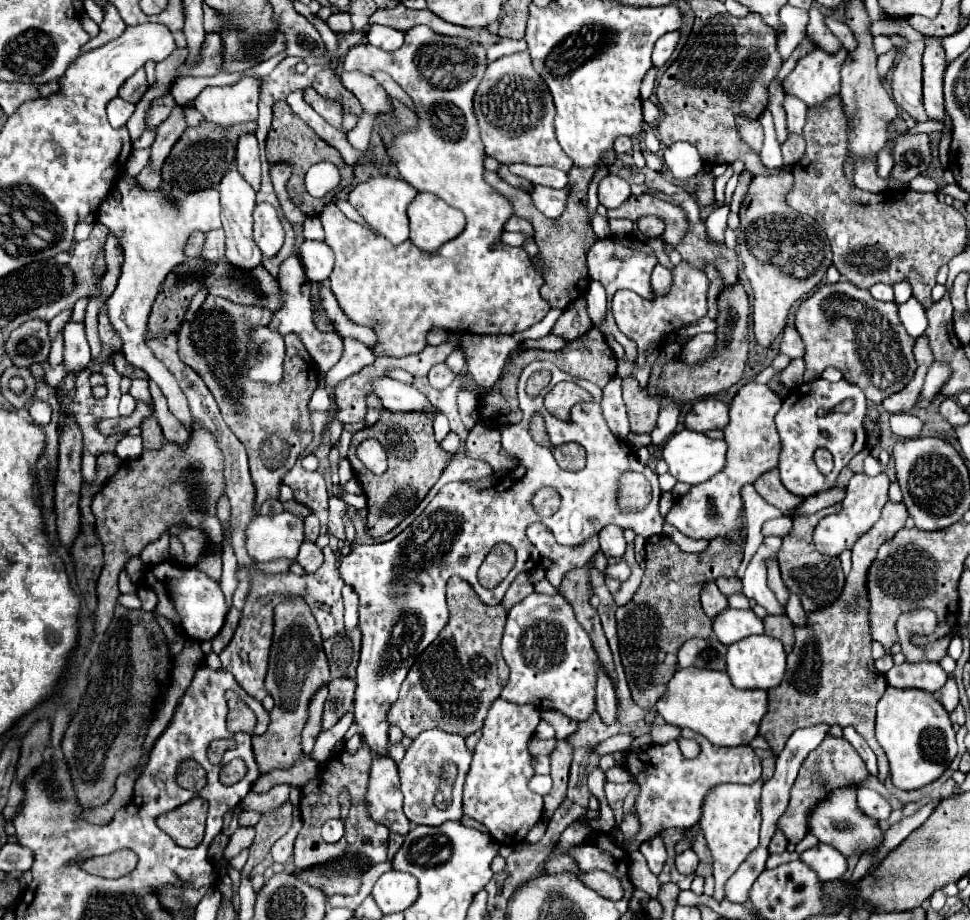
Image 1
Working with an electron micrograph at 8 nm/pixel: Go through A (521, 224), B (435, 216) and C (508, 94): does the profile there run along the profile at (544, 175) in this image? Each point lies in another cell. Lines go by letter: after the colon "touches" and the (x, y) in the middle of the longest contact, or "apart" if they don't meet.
A: apart
B: apart
C: touches (540, 165)

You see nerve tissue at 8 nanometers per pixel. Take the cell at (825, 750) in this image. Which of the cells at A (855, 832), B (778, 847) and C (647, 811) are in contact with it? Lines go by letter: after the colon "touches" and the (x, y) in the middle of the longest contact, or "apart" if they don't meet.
A: touches (825, 798)
B: touches (784, 834)
C: apart

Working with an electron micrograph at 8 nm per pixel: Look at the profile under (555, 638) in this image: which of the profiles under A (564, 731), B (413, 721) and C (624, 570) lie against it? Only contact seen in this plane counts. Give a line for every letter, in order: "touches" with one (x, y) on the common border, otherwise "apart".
A: touches (561, 713)
B: touches (505, 622)
C: apart

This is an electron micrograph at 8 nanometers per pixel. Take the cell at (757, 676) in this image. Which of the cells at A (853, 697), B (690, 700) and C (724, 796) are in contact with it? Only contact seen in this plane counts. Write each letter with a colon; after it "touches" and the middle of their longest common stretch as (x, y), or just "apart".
A: touches (783, 674)
B: touches (741, 688)
C: apart

